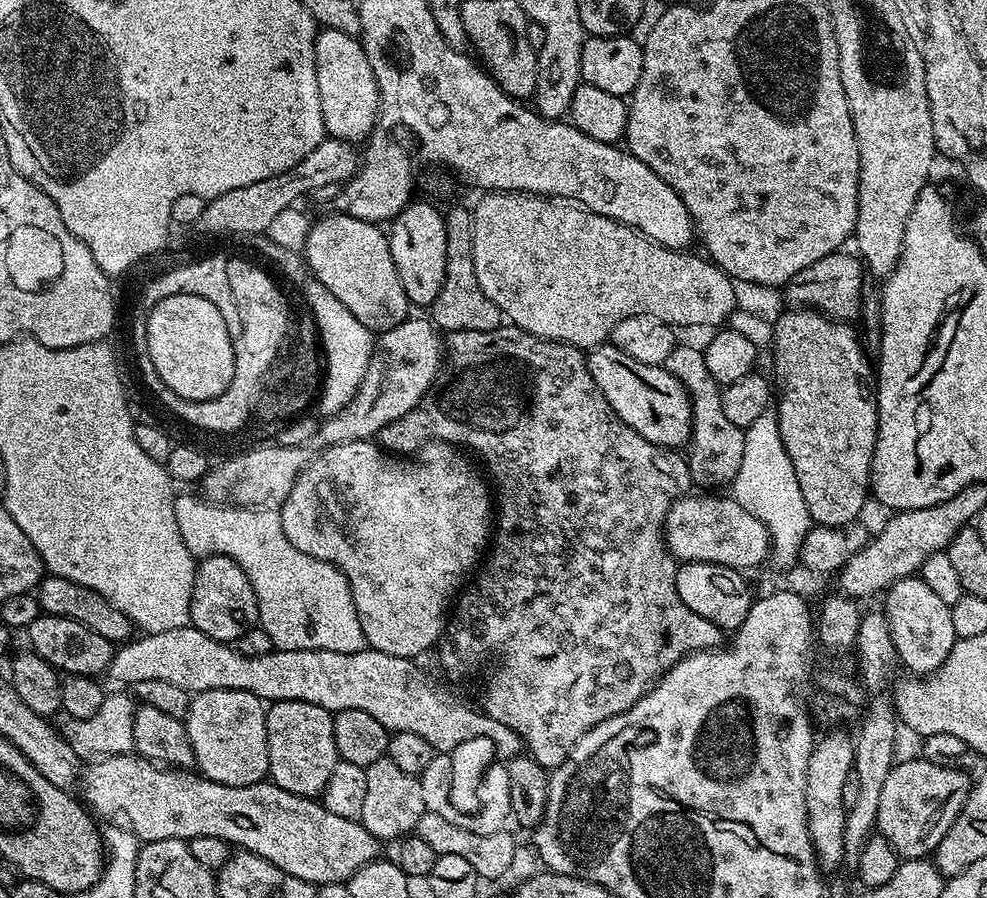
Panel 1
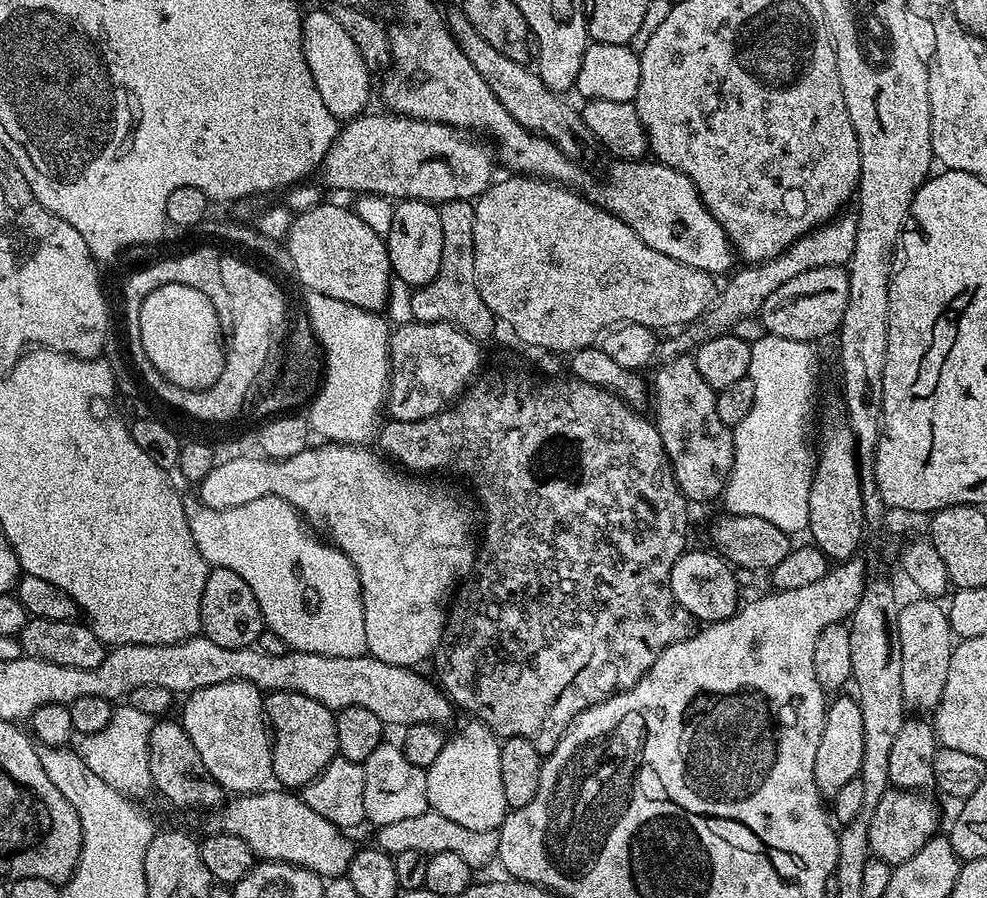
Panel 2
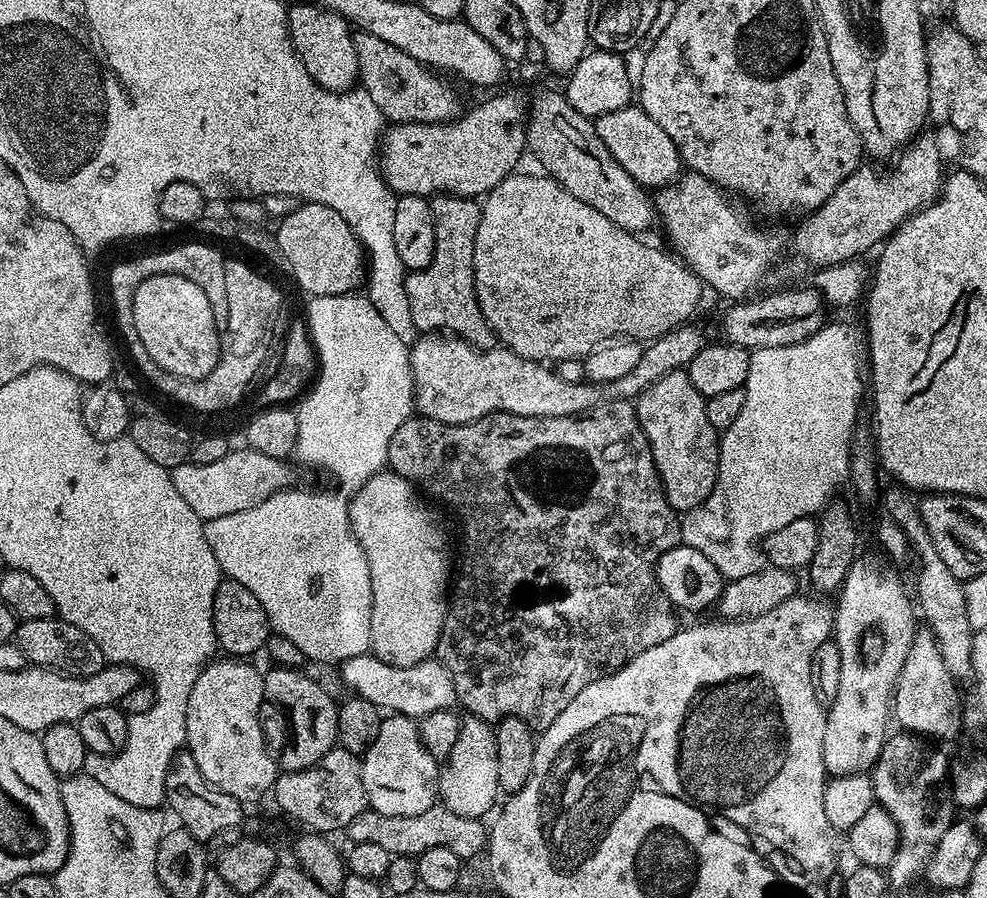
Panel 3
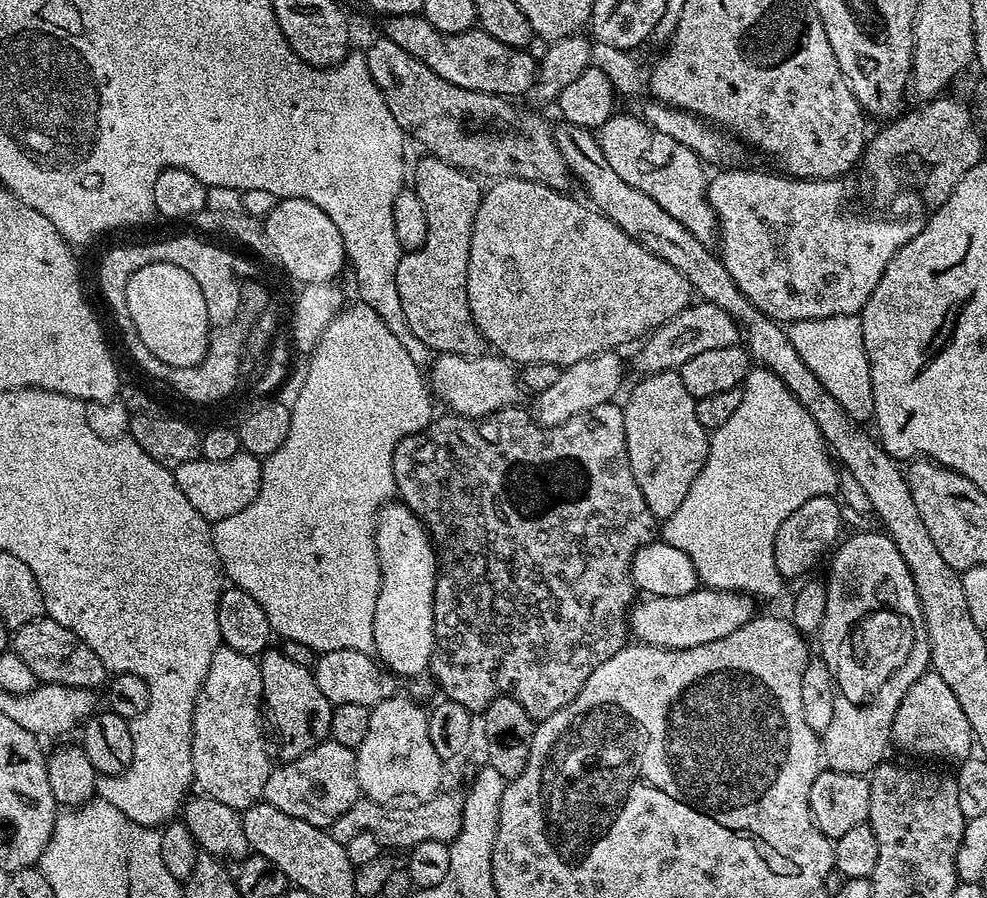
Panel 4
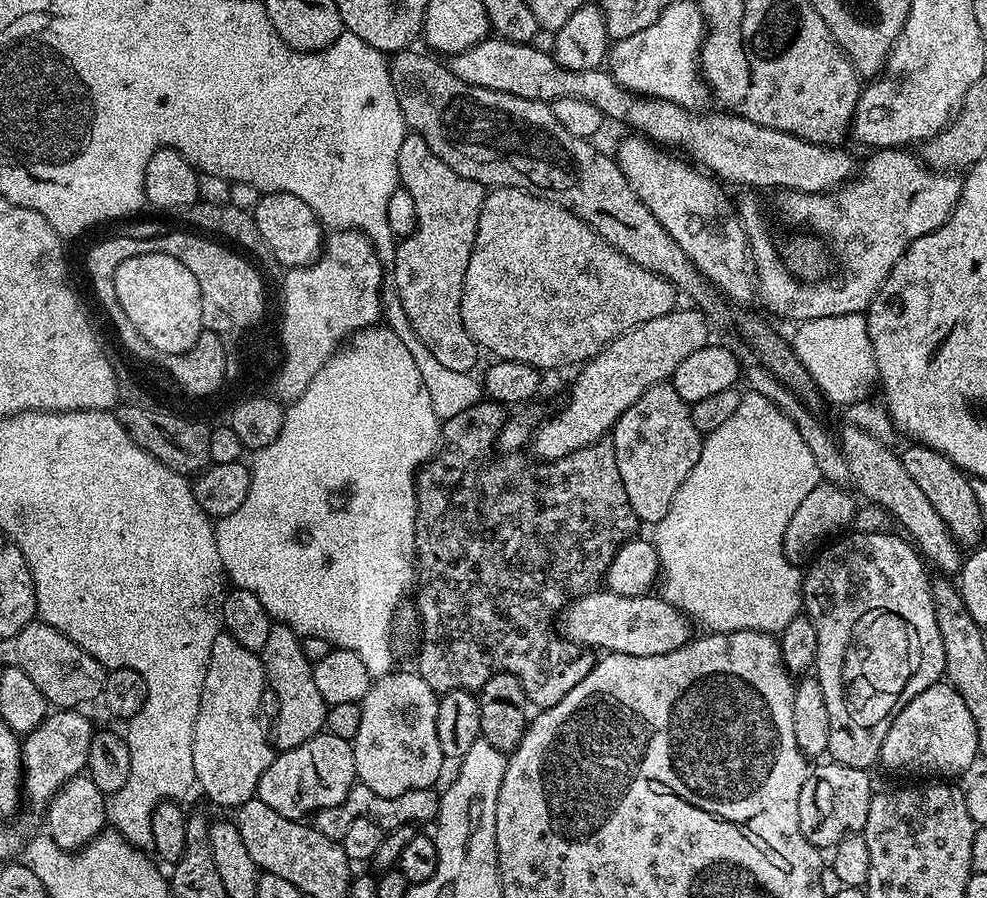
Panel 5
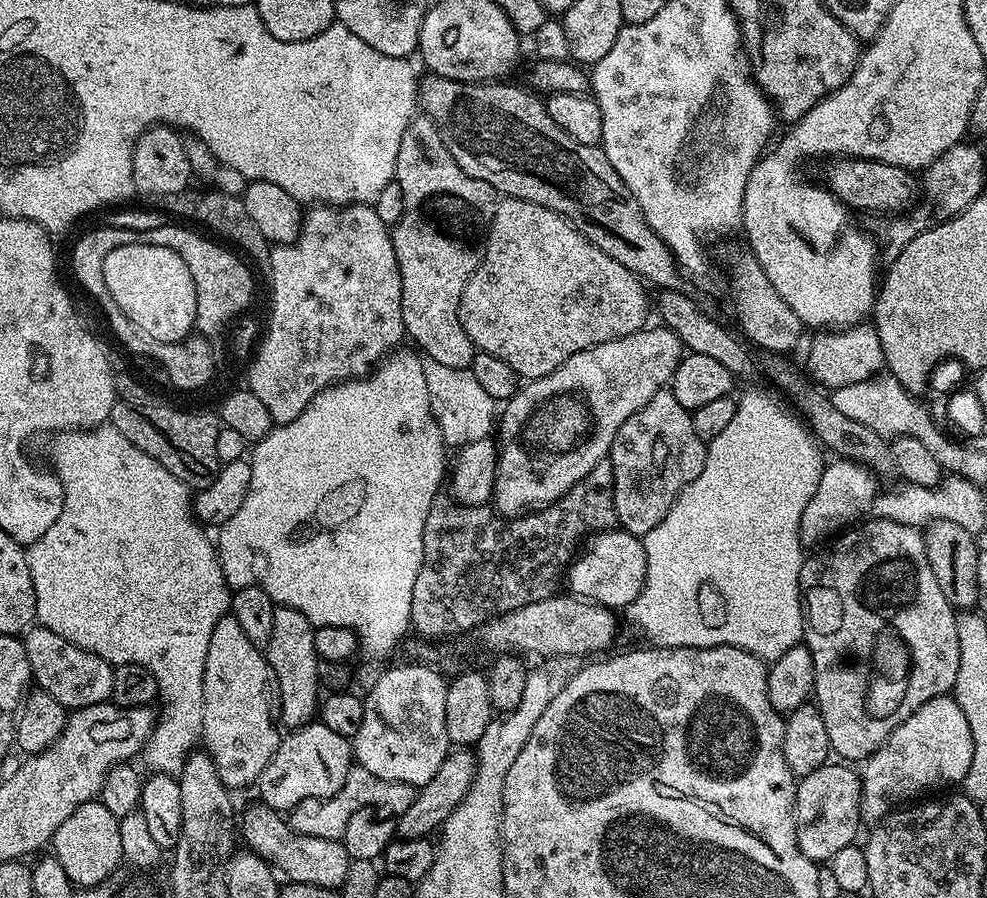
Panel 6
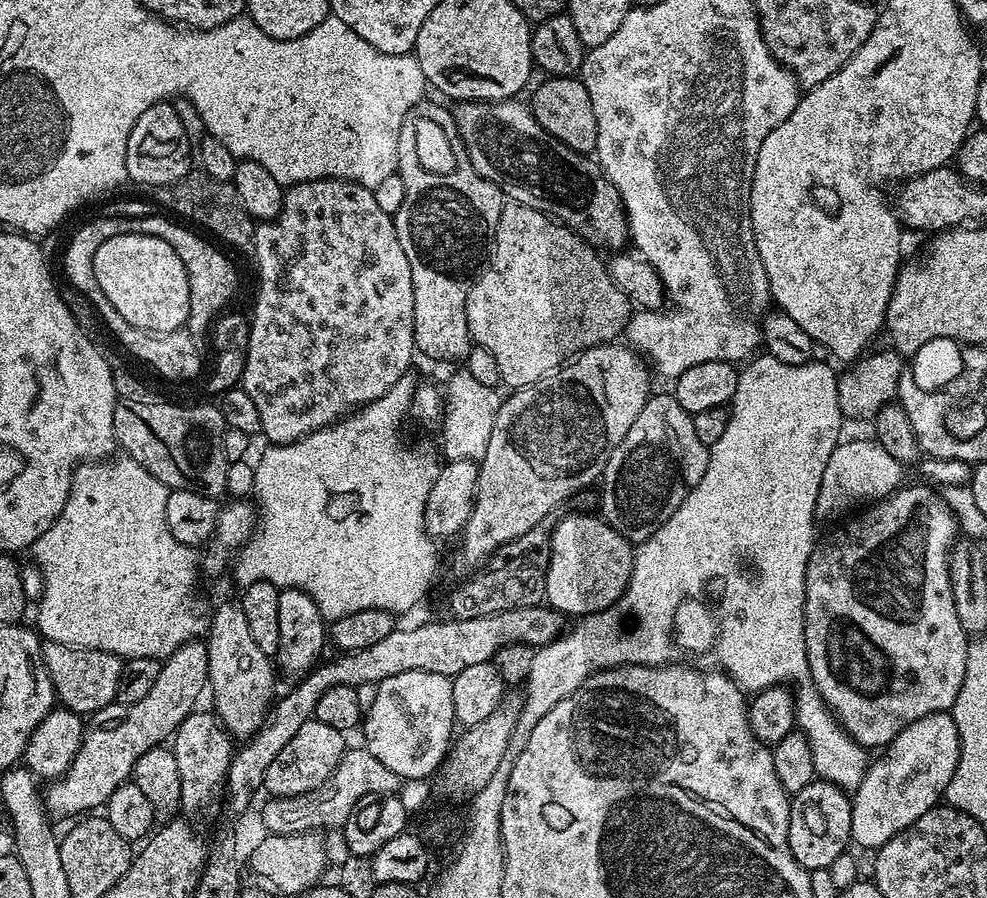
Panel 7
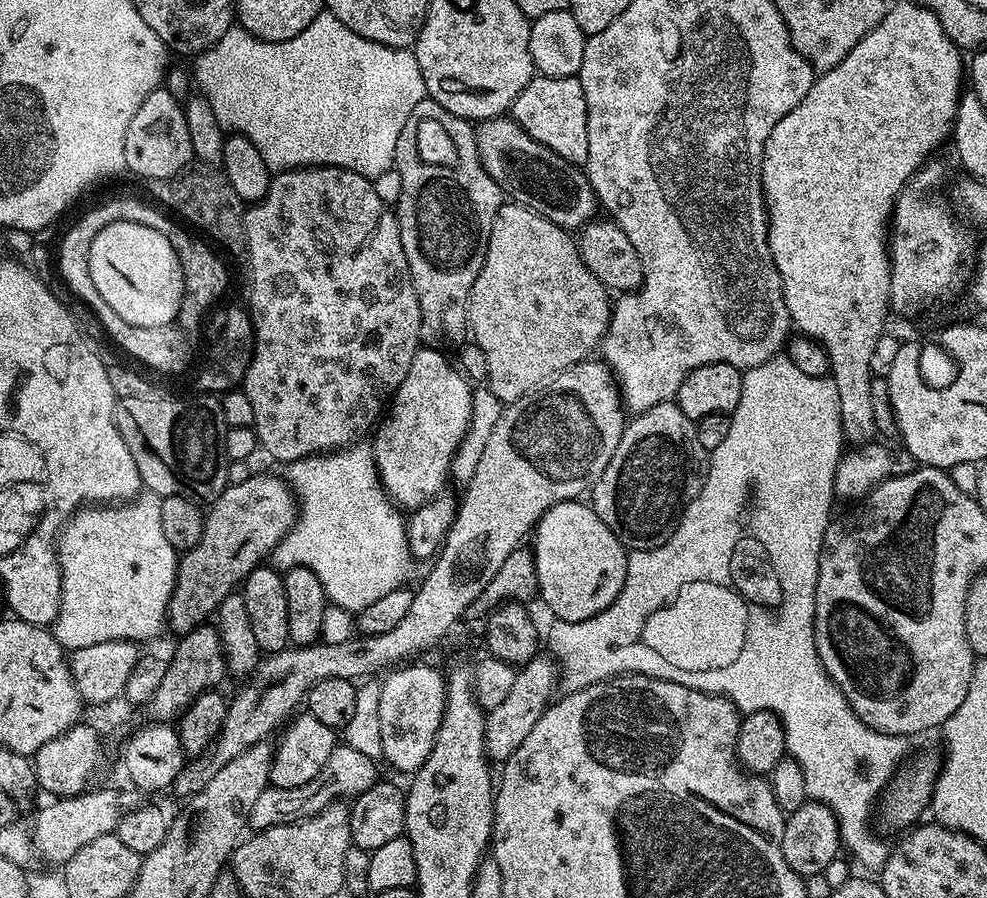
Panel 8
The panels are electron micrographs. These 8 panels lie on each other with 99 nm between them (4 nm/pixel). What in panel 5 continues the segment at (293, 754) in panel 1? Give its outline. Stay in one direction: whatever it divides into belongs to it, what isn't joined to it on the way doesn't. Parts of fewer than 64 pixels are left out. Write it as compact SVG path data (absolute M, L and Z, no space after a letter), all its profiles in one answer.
M273 623L270 634L266 638L266 646L259 652L260 661L264 663L264 675L267 687L276 695L276 721L270 724L270 739L280 752L290 750L294 746L302 746L302 742L310 742L310 738L319 736L325 731L329 705L325 704L322 694L318 694L318 685L314 682L311 662L300 645L301 637L285 624Z

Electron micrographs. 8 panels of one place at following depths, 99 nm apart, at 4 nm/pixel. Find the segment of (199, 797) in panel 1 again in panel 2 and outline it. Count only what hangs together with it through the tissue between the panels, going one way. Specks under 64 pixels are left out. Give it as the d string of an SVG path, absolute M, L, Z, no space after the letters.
M288 790L272 791L233 795L219 809L219 827L223 831L234 834L234 838L242 838L242 842L246 842L246 846L250 846L253 857L259 858L261 861L296 864L300 868L316 872L322 878L345 875L354 855L354 847L352 848L351 842L344 837L347 835L330 822L326 822L326 818L322 818L320 814L314 814L314 810L310 810L310 806L306 806L306 802L299 795Z

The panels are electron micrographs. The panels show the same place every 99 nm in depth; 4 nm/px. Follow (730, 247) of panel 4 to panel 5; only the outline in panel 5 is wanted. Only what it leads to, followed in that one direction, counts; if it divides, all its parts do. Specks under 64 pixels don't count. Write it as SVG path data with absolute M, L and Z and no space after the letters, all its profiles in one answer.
M878 148L871 153L872 157L865 164L863 161L858 174L832 192L785 191L781 195L784 197L780 200L780 208L784 211L785 218L793 220L796 224L808 224L807 231L811 235L826 242L831 251L833 248L840 255L844 280L824 278L819 282L805 282L793 276L784 264L778 244L768 237L768 232L764 229L764 220L760 217L755 202L748 200L744 205L739 205L740 219L744 221L748 244L752 247L759 303L764 303L774 315L781 316L784 320L794 320L793 322L867 313L874 294L878 294L882 282L886 282L894 262L898 262L898 258L902 258L904 251L914 242L918 242L918 238L938 230L938 226L945 224L956 209L956 203L962 194L964 182L955 171L929 168L919 155L911 156L910 153L911 151L903 148Z

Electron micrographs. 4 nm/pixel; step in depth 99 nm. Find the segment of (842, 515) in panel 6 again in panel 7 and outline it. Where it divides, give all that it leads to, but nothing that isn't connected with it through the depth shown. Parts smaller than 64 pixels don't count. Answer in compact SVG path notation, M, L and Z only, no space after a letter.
M847 440L836 445L833 454L826 462L825 473L822 474L822 485L819 486L818 500L815 502L817 519L821 521L836 518L846 512L851 513L854 507L864 506L891 495L901 485L904 466L886 450L879 441Z

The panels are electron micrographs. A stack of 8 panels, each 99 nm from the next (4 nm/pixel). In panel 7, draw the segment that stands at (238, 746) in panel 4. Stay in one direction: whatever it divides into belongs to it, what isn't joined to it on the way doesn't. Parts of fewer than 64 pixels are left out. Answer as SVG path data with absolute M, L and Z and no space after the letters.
M239 599L224 600L217 608L213 607L208 621L206 633L208 645L208 688L212 692L212 704L216 717L224 724L228 735L240 742L247 742L263 728L270 715L272 696L272 664L273 661L262 654L262 649L255 644L250 635L250 625L246 622L246 613L242 611Z

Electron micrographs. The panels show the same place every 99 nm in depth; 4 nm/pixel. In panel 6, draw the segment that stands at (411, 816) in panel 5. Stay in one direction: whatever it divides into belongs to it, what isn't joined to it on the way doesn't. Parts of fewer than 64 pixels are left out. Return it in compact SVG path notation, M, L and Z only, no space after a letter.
M353 766L342 790L338 790L338 794L330 798L306 798L306 802L298 802L298 806L294 806L286 813L286 821L289 827L299 835L343 841L346 822L350 822L350 814L354 814L354 810L385 808L390 814L399 814L410 810L417 791L417 785L383 780L370 774L370 770Z

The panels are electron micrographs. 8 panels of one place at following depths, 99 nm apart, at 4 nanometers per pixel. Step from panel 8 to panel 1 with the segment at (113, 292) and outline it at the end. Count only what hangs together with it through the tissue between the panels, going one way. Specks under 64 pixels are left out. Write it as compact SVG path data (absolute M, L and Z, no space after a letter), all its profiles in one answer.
M174 294L170 298L159 300L148 312L146 346L150 362L154 362L154 370L158 370L160 383L174 390L174 394L178 394L184 400L217 400L222 390L226 390L226 386L230 386L234 378L233 335L226 330L226 322L222 322L218 306L214 306L214 302L206 302L204 296Z

